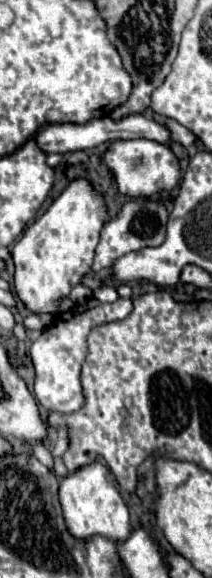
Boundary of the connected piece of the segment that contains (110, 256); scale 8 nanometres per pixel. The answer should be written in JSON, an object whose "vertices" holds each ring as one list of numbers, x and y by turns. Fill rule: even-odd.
{"vertices":[[134,198,134,200,126,202,124,208,120,210,120,214,114,220,110,220,108,224,104,224,104,228,100,232,100,244,96,246,92,270,110,268,120,256,124,256,128,252,162,244,162,240,166,238,166,222,168,222,168,212,166,212,164,204,154,202,150,198]]}

